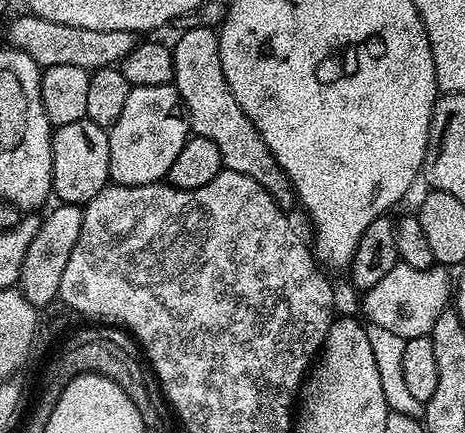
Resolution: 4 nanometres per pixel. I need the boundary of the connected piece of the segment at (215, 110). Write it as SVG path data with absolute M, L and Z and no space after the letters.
M191 25L191 30L186 30L175 42L172 42L172 53L174 55L174 80L173 87L182 98L182 104L186 107L186 112L190 120L190 129L195 135L204 140L212 140L216 148L220 148L223 167L232 172L247 174L260 188L264 188L276 200L276 204L283 208L293 207L296 202L294 187L291 186L286 173L280 168L280 164L271 154L268 144L256 132L252 120L244 116L240 104L236 104L236 96L232 96L228 80L222 71L220 64L220 44L218 43L218 30L213 26Z

